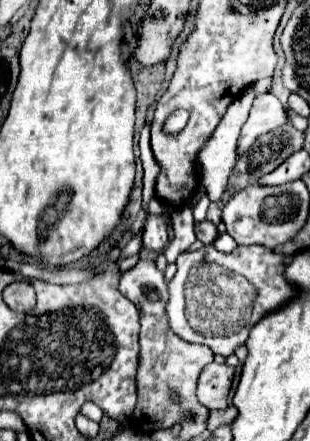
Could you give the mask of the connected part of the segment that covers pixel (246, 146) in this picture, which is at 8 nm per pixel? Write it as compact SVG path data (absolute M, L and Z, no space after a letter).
M268 92L268 94L258 96L252 104L252 110L250 110L246 124L242 126L236 152L242 154L246 150L250 150L250 144L256 140L256 136L272 132L274 128L286 126L288 122L290 122L288 110L284 108L284 104L274 94Z

